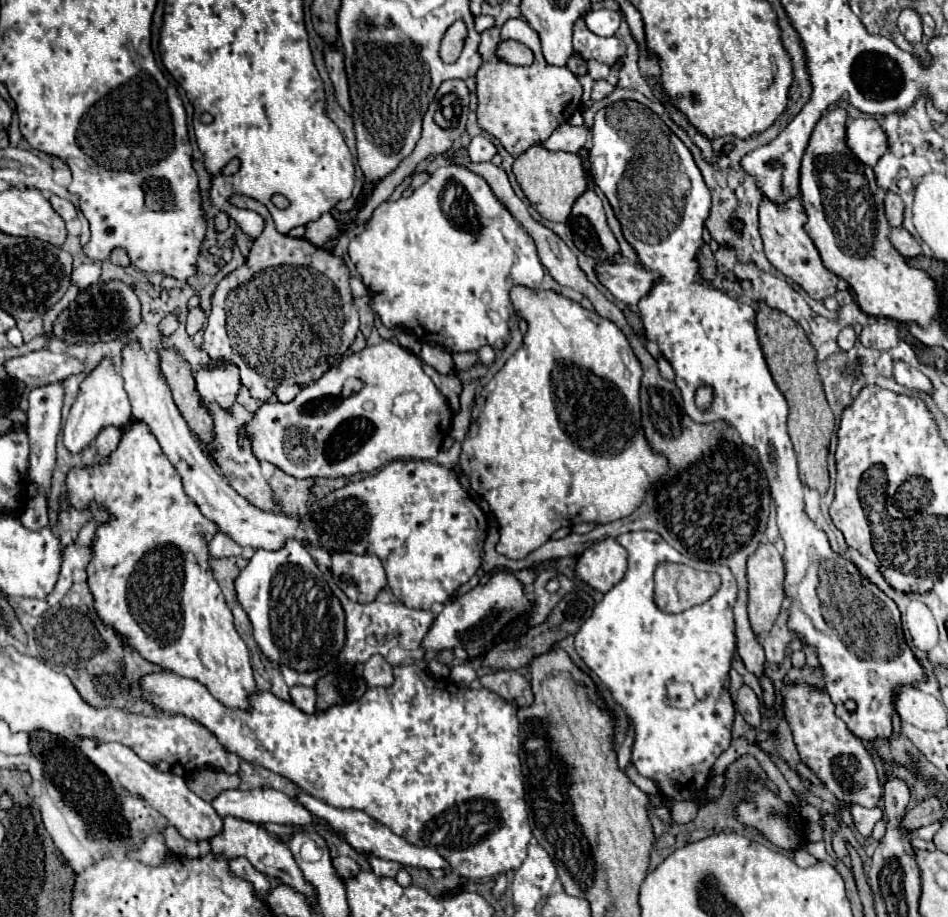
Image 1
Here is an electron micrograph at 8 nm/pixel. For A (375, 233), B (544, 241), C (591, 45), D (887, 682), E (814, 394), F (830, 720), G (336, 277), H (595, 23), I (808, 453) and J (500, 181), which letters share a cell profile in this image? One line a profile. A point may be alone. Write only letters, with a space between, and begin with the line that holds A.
A
B J
C
D
E I
F
G
H

